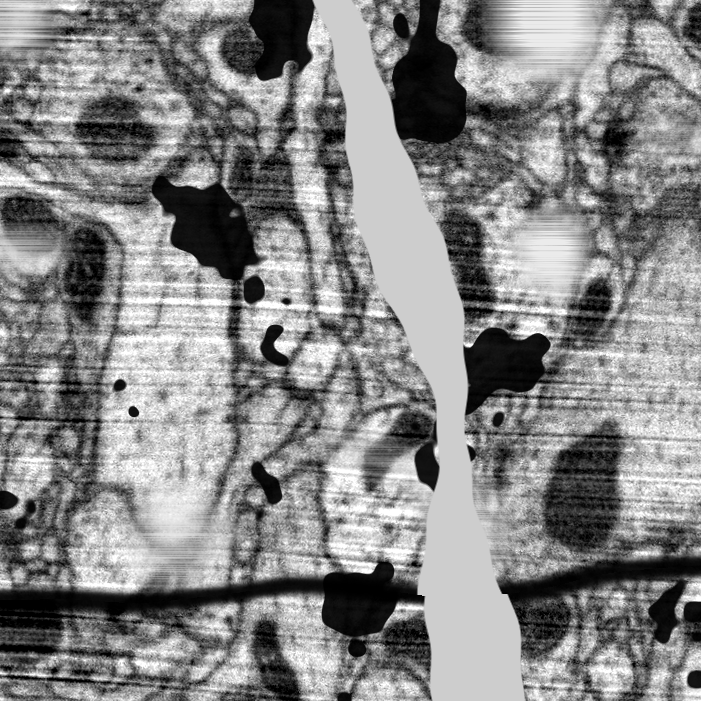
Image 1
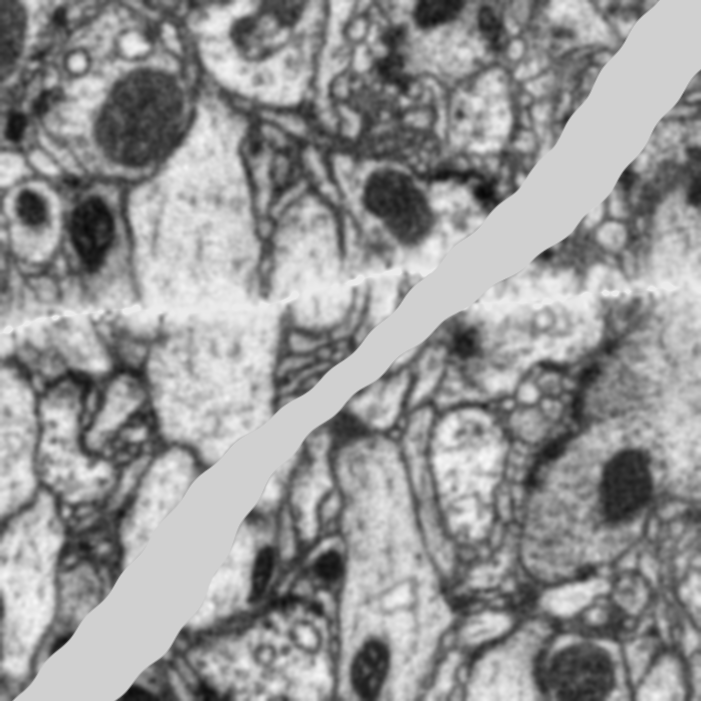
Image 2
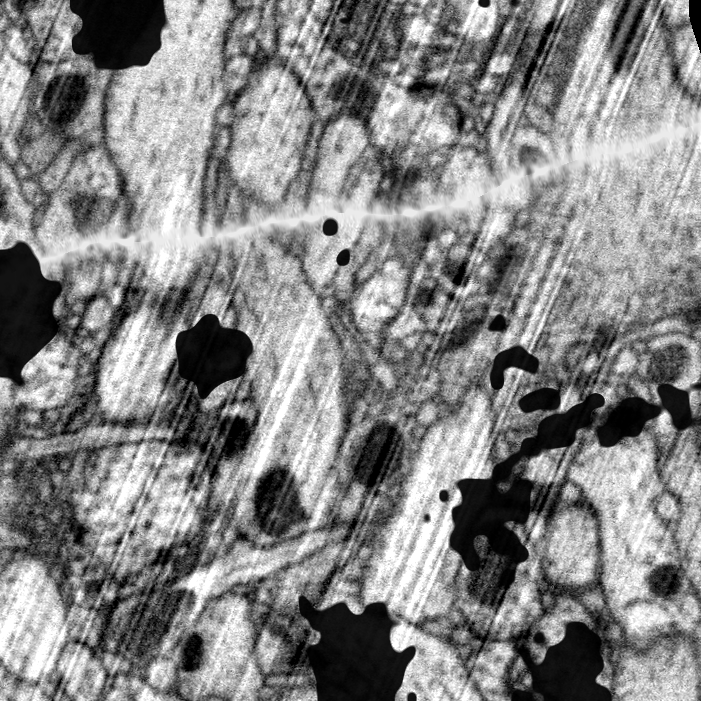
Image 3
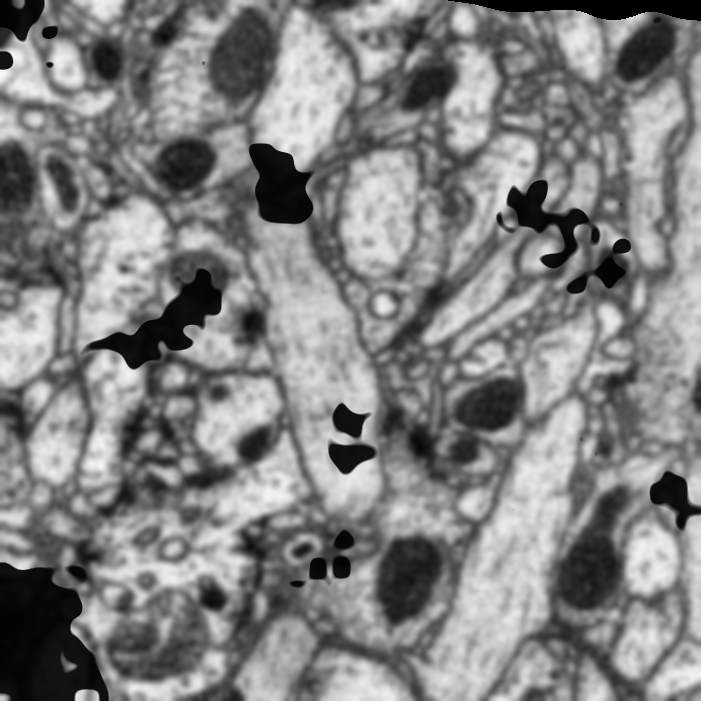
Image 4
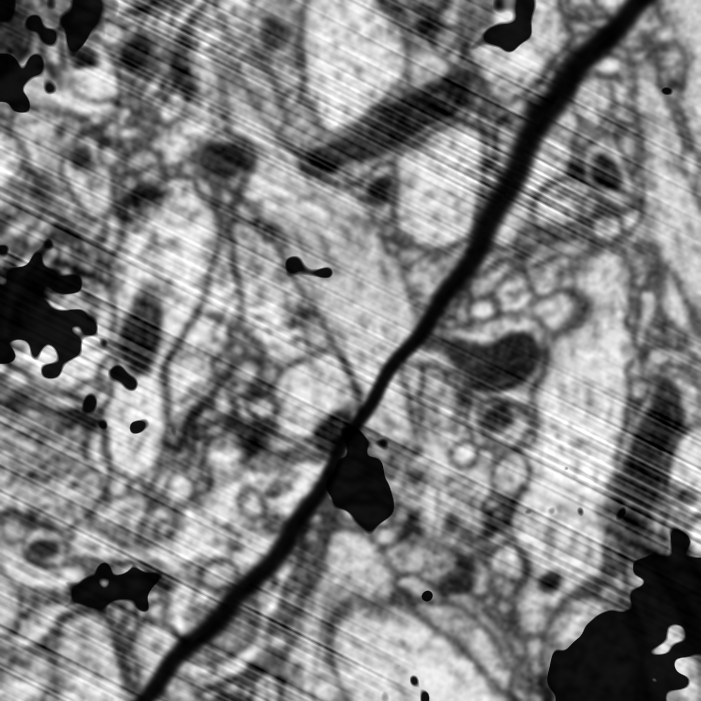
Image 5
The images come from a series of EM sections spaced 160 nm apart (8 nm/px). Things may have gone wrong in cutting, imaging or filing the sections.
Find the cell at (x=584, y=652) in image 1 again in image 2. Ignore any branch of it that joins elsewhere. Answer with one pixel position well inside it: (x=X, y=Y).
(x=639, y=652)

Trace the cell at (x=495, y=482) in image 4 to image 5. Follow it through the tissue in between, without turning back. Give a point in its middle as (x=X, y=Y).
(x=511, y=474)

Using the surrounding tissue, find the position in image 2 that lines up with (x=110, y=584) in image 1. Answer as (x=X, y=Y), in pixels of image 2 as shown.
(x=210, y=613)

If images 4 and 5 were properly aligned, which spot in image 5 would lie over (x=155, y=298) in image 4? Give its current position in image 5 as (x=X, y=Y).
(x=205, y=307)

